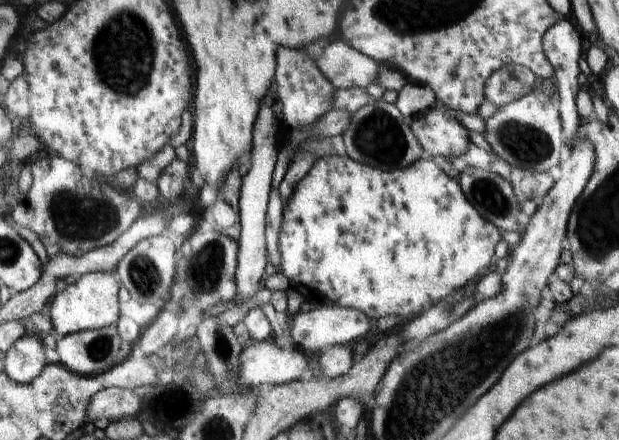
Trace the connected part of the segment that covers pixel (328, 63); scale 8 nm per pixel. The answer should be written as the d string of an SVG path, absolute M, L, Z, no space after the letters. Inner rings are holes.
M330 42L324 48L324 54L316 58L320 72L330 80L335 89L363 88L376 82L380 68L378 64L354 50L348 42Z

